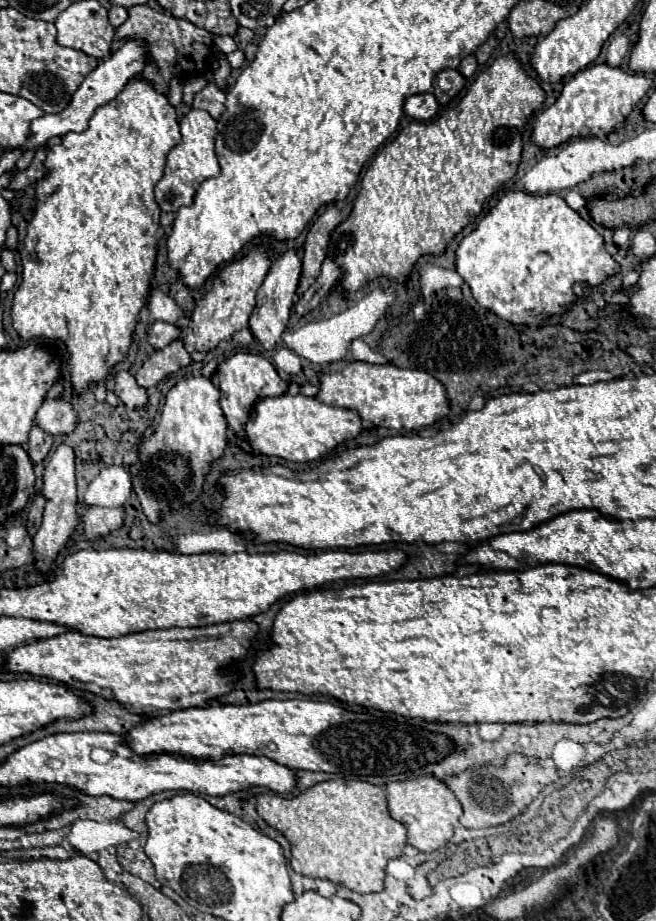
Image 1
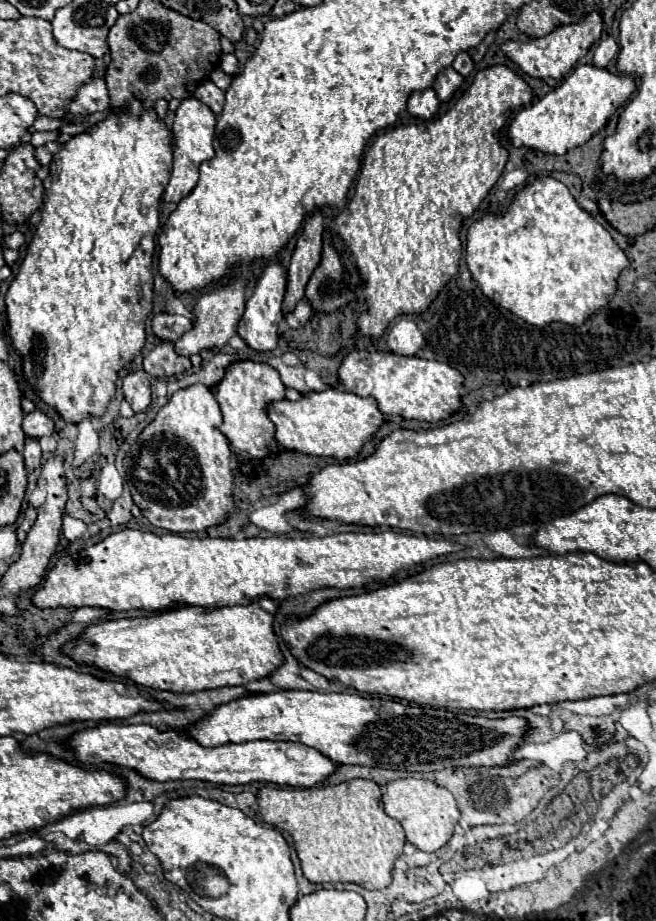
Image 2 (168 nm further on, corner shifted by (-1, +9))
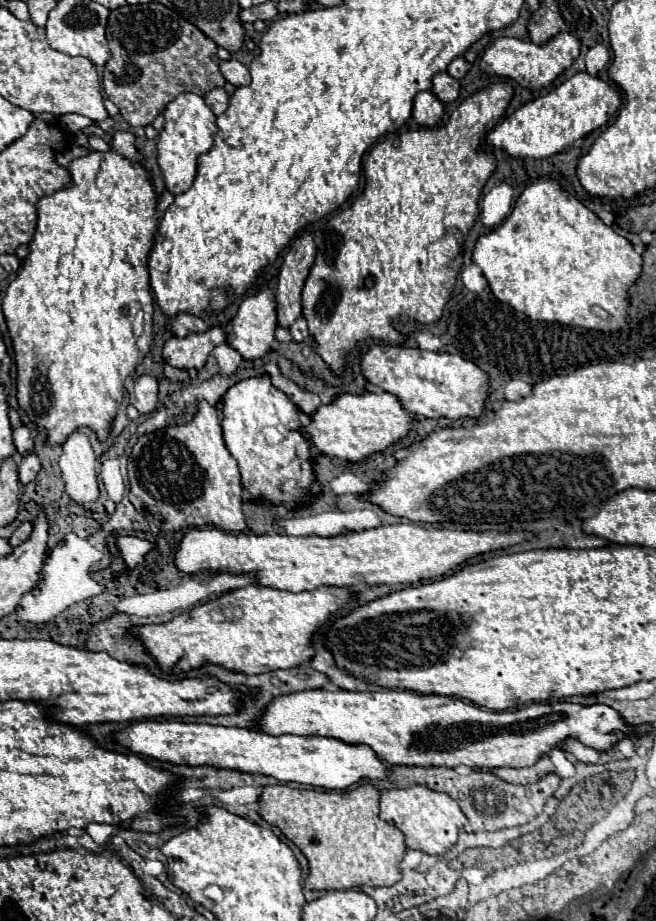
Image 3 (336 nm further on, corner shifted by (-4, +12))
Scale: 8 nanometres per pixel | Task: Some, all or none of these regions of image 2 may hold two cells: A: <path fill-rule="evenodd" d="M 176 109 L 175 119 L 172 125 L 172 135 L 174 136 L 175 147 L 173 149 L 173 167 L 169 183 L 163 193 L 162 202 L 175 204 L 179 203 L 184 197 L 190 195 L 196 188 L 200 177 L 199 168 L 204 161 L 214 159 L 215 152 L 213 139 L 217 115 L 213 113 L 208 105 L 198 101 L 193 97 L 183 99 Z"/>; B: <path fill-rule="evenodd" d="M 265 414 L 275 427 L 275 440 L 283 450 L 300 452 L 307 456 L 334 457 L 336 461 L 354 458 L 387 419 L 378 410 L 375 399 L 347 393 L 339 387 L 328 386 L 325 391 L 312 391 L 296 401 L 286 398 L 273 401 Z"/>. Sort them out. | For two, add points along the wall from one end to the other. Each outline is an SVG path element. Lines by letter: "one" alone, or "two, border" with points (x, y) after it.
A: one
B: one

